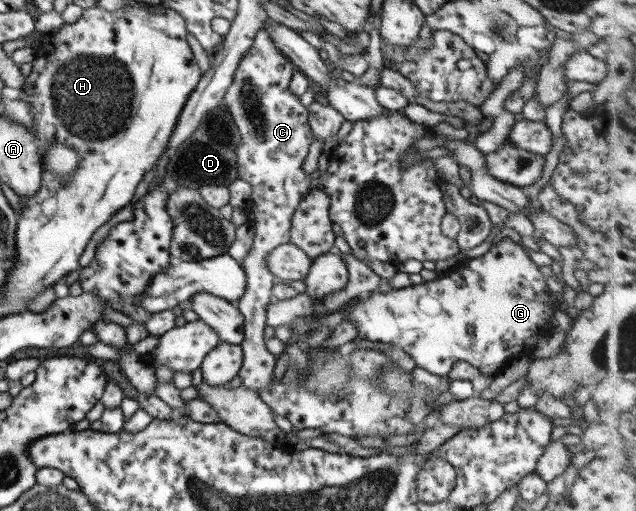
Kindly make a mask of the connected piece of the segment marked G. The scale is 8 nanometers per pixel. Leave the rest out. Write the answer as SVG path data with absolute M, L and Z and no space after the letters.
M503 238L495 245L492 245L490 250L488 250L486 254L480 256L480 258L468 260L468 264L465 264L465 266L462 266L462 268L458 270L458 274L460 274L462 278L456 278L456 272L452 272L452 274L448 273L448 276L438 278L438 280L434 280L433 282L425 281L424 284L392 290L386 294L374 291L371 295L367 294L366 296L362 296L358 304L347 309L345 318L356 321L359 331L358 337L360 337L360 339L365 339L366 341L372 341L374 343L386 343L394 345L394 347L397 348L402 348L402 350L404 350L406 354L409 354L412 360L414 360L415 368L423 368L432 374L436 374L436 376L447 376L450 370L452 370L454 362L458 361L468 362L470 366L475 366L486 376L496 376L503 369L506 369L509 364L516 362L516 360L520 360L524 356L531 356L540 340L550 338L550 336L559 331L556 318L554 317L554 310L557 308L558 303L546 285L546 277L542 275L539 267L536 266L526 252L524 252L522 246L512 241L510 238Z

